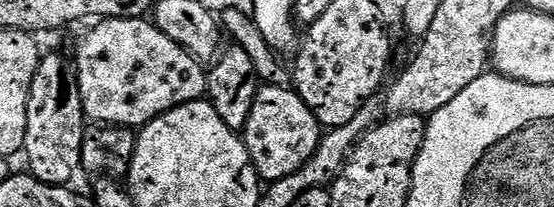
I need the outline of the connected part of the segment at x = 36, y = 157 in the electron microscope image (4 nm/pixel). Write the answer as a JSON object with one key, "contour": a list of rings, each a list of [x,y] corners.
{"contour":[[[58,54],[43,55],[28,92],[28,124],[24,136],[24,159],[29,173],[36,180],[53,186],[73,183],[74,173],[82,164],[82,138],[88,129],[88,119],[78,87],[75,67]]]}

